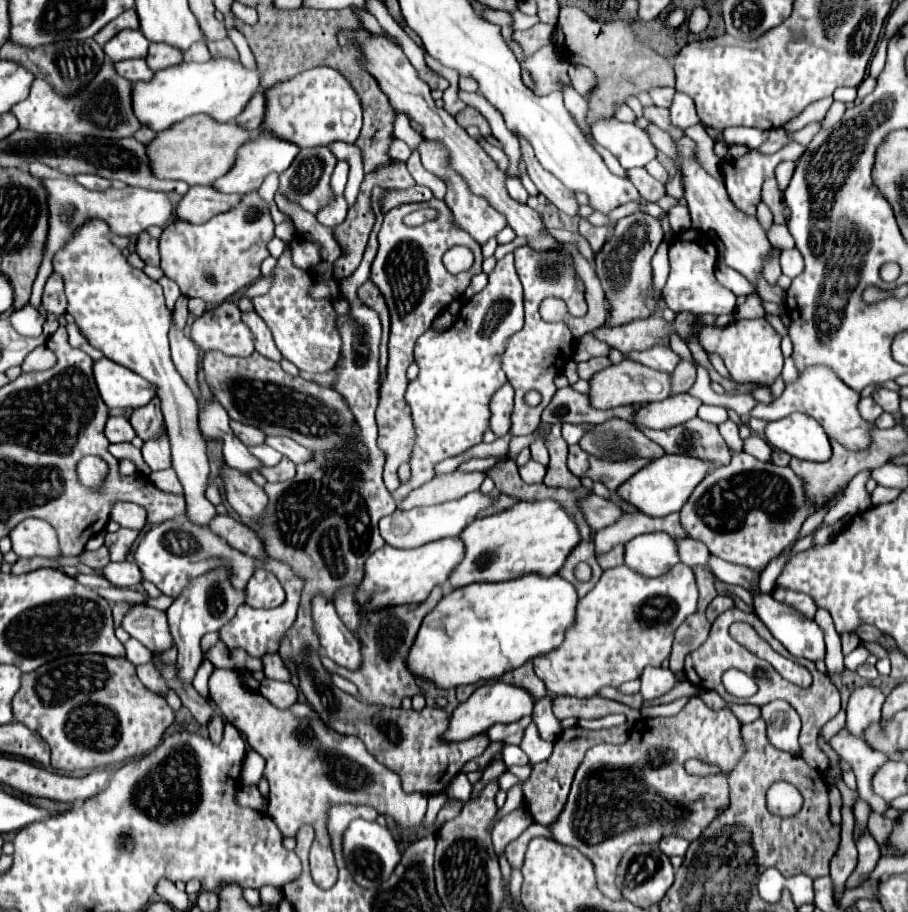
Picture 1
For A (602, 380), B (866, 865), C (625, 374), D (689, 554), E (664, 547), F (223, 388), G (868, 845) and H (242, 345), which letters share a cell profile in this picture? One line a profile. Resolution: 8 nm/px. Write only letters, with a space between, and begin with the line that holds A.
A C
B G
D
E
F
H

